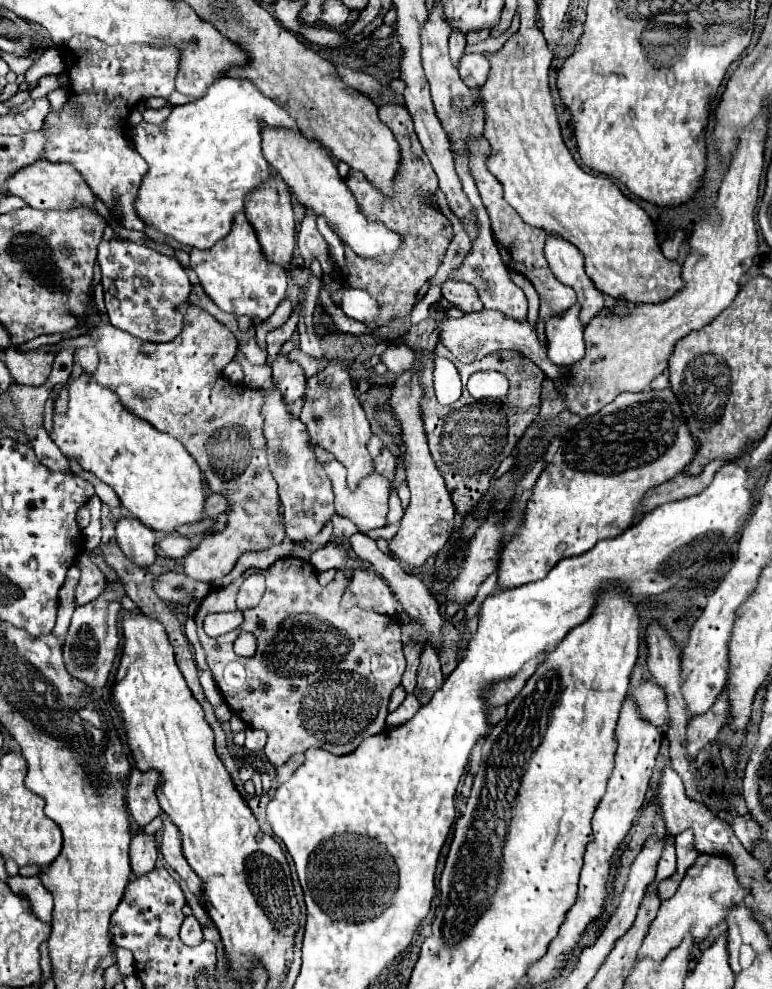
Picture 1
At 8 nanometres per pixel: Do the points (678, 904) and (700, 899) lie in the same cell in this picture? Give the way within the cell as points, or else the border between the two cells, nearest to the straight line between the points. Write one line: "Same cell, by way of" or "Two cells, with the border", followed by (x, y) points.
Same cell, by way of (689, 903)

